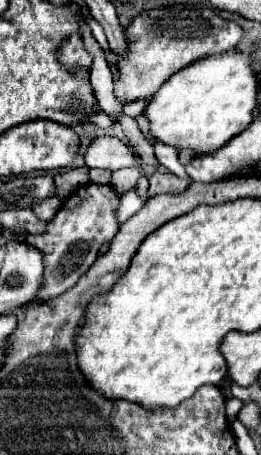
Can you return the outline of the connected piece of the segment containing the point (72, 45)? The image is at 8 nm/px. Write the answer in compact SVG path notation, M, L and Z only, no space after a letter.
M73 33L69 35L69 39L65 39L65 43L61 43L57 51L57 61L61 61L69 71L75 71L75 69L91 71L93 57L87 53L81 33Z

